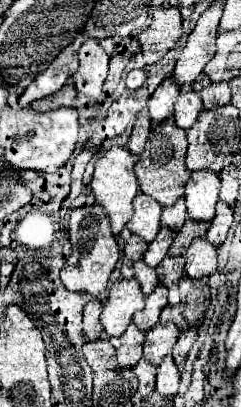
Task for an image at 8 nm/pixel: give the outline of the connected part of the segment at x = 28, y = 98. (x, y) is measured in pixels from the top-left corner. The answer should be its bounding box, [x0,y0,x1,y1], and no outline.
[19,37,83,107]

